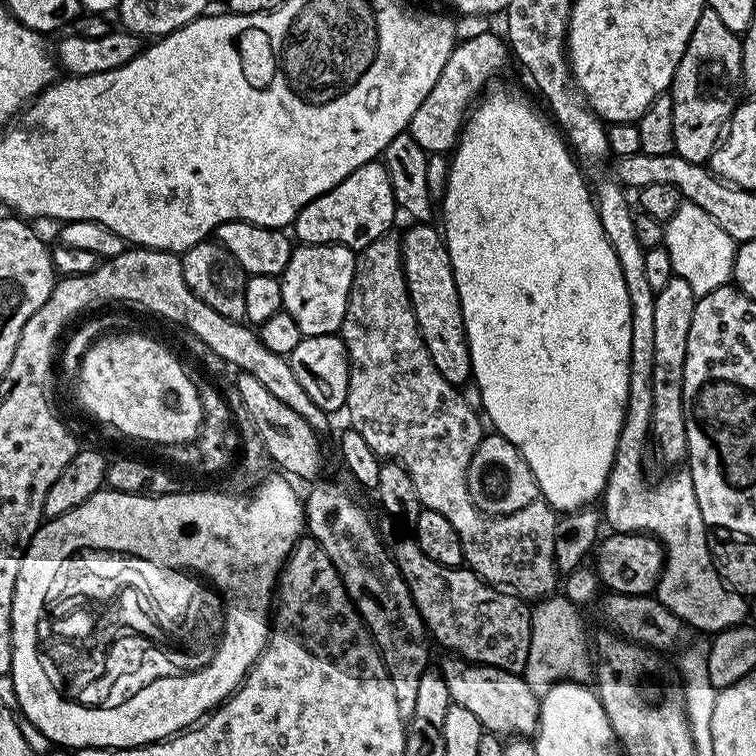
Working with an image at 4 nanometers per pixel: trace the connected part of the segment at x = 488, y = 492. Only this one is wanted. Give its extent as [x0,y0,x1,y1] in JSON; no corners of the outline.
[466,434,540,516]

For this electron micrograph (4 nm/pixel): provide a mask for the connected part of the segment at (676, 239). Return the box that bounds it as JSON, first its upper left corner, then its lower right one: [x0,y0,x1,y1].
[663,201,737,298]

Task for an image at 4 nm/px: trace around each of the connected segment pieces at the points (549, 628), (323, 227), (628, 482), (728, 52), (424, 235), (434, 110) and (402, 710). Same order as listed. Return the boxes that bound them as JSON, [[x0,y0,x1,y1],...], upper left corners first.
[[522,594,593,694],[294,162,398,250],[594,178,749,634],[670,6,741,165],[400,222,472,386],[407,31,510,154],[304,483,430,717]]

